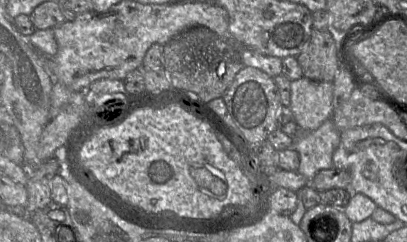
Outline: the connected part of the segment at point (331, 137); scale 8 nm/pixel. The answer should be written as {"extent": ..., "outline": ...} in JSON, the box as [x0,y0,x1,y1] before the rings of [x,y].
{"extent":[293,118,340,184],"outline":[[[331,118],[314,131],[309,133],[299,131],[293,145],[299,154],[297,172],[302,174],[310,184],[320,170],[334,168],[332,156],[339,143],[340,132]]]}

